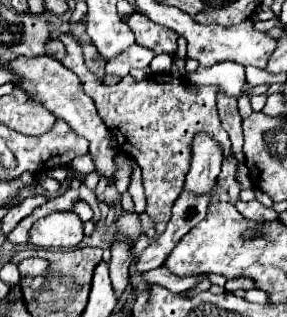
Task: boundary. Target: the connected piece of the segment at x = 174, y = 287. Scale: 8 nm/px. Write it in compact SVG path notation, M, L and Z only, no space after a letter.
M161 266L161 268L153 270L153 272L147 272L143 278L145 278L149 284L161 284L161 286L165 286L167 290L179 294L179 292L189 290L193 284L205 280L207 276L203 274L203 276L187 276L187 278L179 278L179 276L175 276L171 270L167 270L165 266Z

